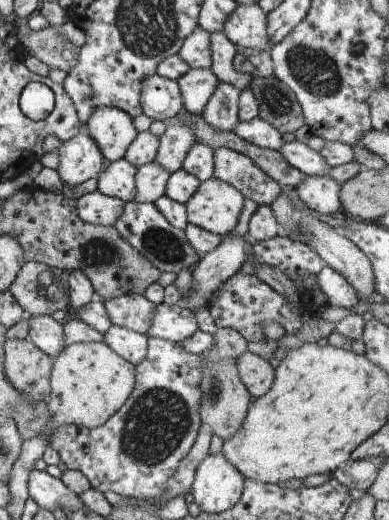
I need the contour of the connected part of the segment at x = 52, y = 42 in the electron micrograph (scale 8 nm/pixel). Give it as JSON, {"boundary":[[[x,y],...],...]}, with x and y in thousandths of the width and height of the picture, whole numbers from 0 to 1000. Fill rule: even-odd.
{"boundary":[[[44,40],[49,81],[77,104],[129,133],[149,133],[177,140],[195,127],[208,90],[195,88],[157,63],[154,52],[129,48],[100,60],[80,60],[67,42]]]}

